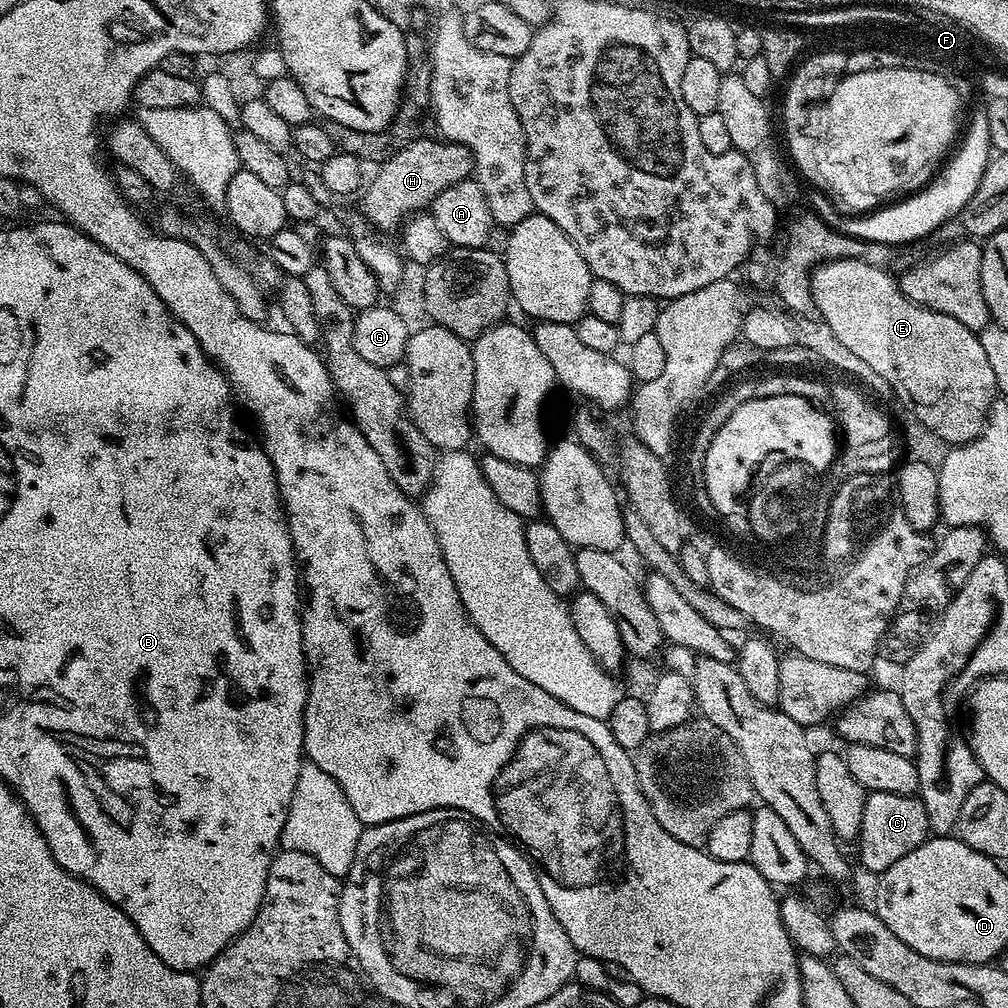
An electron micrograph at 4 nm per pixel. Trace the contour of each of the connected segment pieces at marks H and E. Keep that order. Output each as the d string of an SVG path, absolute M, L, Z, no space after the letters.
M425 138L414 141L412 144L405 144L387 161L381 163L378 170L380 170L380 173L373 178L372 185L370 185L370 180L367 187L363 189L364 211L362 211L362 216L373 228L381 233L389 234L388 232L394 231L396 227L397 231L407 221L410 214L416 214L421 210L427 209L436 201L438 194L442 194L442 190L469 179L473 175L474 165L472 162L472 151L466 146L451 143L443 138Z
M862 259L831 260L817 265L812 271L812 294L819 319L824 320L842 346L862 358L873 377L885 380L892 392L909 408L915 419L921 420L939 438L949 444L968 444L988 422L988 411L997 399L994 370L982 350L979 335L971 332L958 318L938 314L916 304L902 294L900 281L879 263Z

